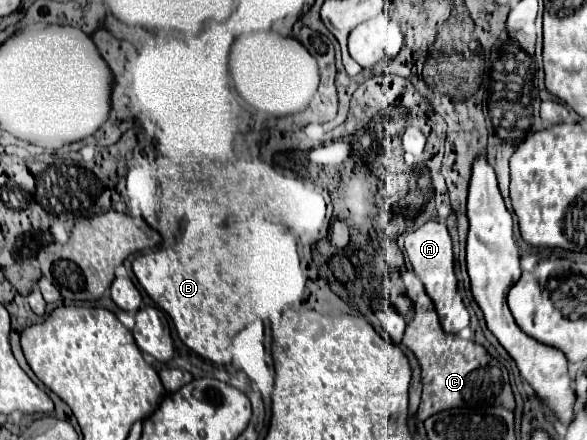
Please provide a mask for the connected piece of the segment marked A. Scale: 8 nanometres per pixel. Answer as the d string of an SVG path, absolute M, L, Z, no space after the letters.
M427 221L417 231L411 231L405 235L405 251L409 255L413 271L425 285L425 291L435 305L443 331L459 333L463 327L469 325L469 313L457 291L457 279L455 279L455 271L453 271L453 243L447 233L447 227L439 221Z

